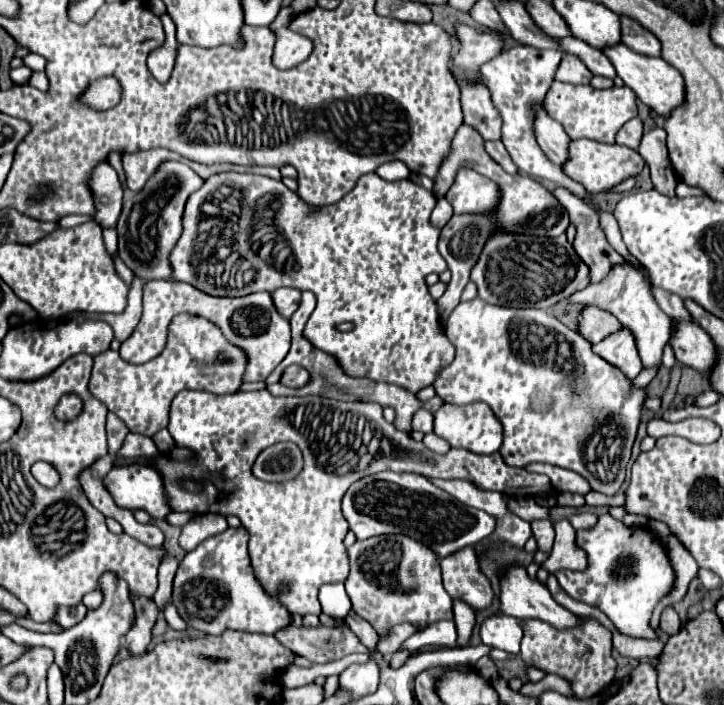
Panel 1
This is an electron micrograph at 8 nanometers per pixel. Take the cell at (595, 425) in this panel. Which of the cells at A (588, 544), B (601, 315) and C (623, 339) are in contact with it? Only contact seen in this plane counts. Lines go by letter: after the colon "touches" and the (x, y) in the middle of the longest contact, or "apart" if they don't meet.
A: apart
B: touches (584, 337)
C: touches (610, 363)

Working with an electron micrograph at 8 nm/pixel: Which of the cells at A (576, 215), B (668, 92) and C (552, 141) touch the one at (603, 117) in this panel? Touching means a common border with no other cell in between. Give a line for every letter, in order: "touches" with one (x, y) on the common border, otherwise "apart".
A: apart
B: touches (633, 91)
C: touches (557, 121)

